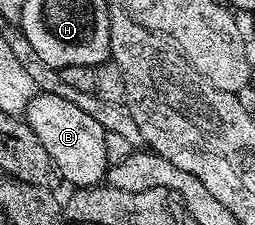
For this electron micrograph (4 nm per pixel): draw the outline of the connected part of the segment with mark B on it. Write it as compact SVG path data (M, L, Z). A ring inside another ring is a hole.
M37 91L34 98L30 98L30 106L22 113L23 119L27 120L30 130L34 130L38 142L50 154L52 163L56 165L57 173L65 176L70 183L76 184L77 189L97 187L107 177L109 170L108 159L106 158L105 130L90 114L85 114L74 102L66 102L66 98L58 98L58 94Z

